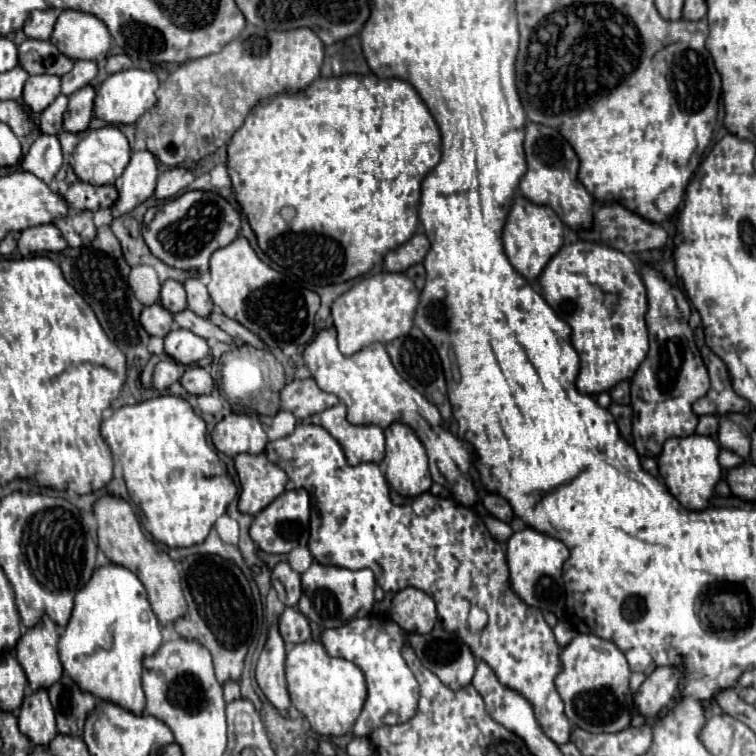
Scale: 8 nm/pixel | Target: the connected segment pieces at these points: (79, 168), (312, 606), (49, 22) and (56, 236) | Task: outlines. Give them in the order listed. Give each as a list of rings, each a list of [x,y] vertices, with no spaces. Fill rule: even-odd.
[[[104,126],[98,130],[90,130],[82,136],[80,144],[74,150],[74,172],[82,182],[102,186],[114,184],[114,180],[124,172],[130,162],[130,144],[118,126]]]
[[[312,562],[312,566],[302,574],[302,598],[300,610],[302,614],[316,622],[322,628],[342,628],[354,618],[364,618],[372,612],[374,606],[374,588],[376,580],[370,568],[362,570],[348,570],[340,566]]]
[[[46,8],[46,10],[34,10],[32,16],[26,20],[24,24],[24,34],[28,38],[38,38],[38,40],[48,40],[56,22],[56,12],[54,8]]]
[[[54,224],[26,228],[18,240],[18,250],[22,256],[32,256],[38,252],[62,252],[66,246],[66,240]]]

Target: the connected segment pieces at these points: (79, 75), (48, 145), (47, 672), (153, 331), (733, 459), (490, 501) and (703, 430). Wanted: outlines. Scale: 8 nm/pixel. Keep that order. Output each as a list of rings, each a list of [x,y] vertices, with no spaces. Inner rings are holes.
[[[76,60],[74,62],[74,68],[66,76],[62,76],[62,94],[66,94],[66,96],[74,94],[76,90],[80,90],[86,84],[90,84],[96,74],[98,74],[96,62]]]
[[[40,134],[22,160],[22,170],[32,172],[40,180],[52,182],[62,166],[62,148],[58,136]]]
[[[42,616],[36,626],[28,628],[26,634],[20,636],[14,654],[26,672],[30,688],[48,688],[64,674],[56,644],[58,624],[48,616]]]
[[[152,304],[152,306],[146,306],[142,310],[140,322],[142,322],[142,326],[146,328],[146,332],[150,336],[164,338],[172,330],[174,318],[172,318],[170,310],[166,310],[162,304]]]
[[[722,450],[720,460],[722,460],[722,468],[724,468],[724,470],[732,470],[732,468],[738,468],[738,466],[744,464],[744,460],[742,460],[738,454],[730,452],[730,450]]]
[[[486,494],[482,500],[484,508],[488,514],[492,514],[494,518],[502,520],[502,522],[512,522],[514,520],[514,512],[510,508],[510,504],[506,500],[502,500],[502,496],[494,496],[494,494]]]
[[[702,416],[696,428],[696,434],[704,434],[704,436],[716,436],[718,432],[718,418],[716,416]]]

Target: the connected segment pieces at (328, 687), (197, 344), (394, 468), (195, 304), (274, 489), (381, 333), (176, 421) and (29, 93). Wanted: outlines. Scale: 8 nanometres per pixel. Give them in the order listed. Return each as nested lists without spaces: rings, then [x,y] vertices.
[[[308,640],[296,644],[286,656],[288,694],[298,712],[308,718],[310,728],[322,736],[344,736],[352,730],[366,702],[366,680],[362,670],[338,656],[330,656],[322,642]]]
[[[182,328],[172,330],[164,338],[164,350],[168,356],[182,362],[184,366],[194,366],[210,354],[210,346],[204,338],[200,338],[192,332],[186,332]]]
[[[392,422],[384,430],[384,436],[386,436],[386,456],[382,460],[382,470],[384,470],[388,484],[402,496],[410,496],[410,498],[420,496],[422,492],[430,490],[432,478],[430,478],[430,470],[428,470],[428,456],[426,456],[426,448],[420,442],[420,438],[416,436],[416,432],[402,422]]]
[[[190,278],[188,282],[184,282],[184,288],[186,288],[186,294],[188,294],[188,308],[192,312],[196,312],[198,316],[208,318],[214,310],[214,304],[212,304],[212,300],[208,302],[208,290],[202,284],[202,280]]]
[[[238,454],[234,466],[240,480],[238,510],[256,516],[284,492],[286,472],[272,464],[264,454]]]
[[[378,272],[362,278],[356,286],[336,298],[332,304],[332,322],[338,330],[340,352],[350,356],[374,340],[388,344],[400,336],[406,336],[412,328],[412,318],[420,302],[420,292],[404,272]]]
[[[156,396],[138,404],[120,406],[108,420],[102,422],[102,436],[122,462],[126,488],[130,494],[134,494],[134,500],[144,510],[146,530],[158,542],[170,548],[204,542],[216,518],[226,512],[226,506],[238,494],[238,488],[234,484],[234,478],[228,474],[226,464],[208,446],[206,422],[180,396]]]
[[[30,76],[24,84],[24,104],[32,112],[42,112],[50,106],[60,94],[60,78],[58,76]]]

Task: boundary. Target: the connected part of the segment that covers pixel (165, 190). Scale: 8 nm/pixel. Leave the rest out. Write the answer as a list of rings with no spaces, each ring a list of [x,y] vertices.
[[[176,166],[176,168],[170,168],[166,172],[160,174],[158,178],[158,186],[156,186],[156,192],[154,196],[156,198],[172,198],[176,196],[180,190],[184,190],[190,182],[194,180],[194,174],[182,166]]]

